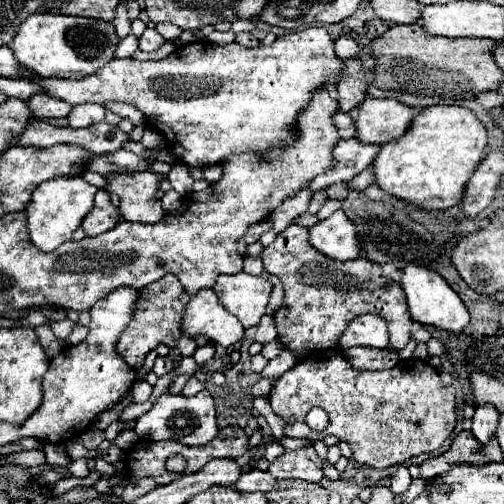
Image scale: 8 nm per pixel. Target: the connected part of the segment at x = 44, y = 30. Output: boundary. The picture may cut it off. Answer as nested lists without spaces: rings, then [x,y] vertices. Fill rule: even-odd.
[[[35,13],[21,23],[11,49],[17,61],[31,69],[39,77],[63,77],[63,79],[81,79],[97,73],[105,63],[115,59],[115,49],[119,37],[111,21],[97,21],[89,17],[73,15],[49,15]]]

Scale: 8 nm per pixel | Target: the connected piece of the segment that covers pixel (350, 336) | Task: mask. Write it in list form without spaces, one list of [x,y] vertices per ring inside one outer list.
[[[361,315],[355,317],[339,339],[341,349],[349,349],[355,345],[385,349],[389,345],[389,334],[385,319],[379,315]]]

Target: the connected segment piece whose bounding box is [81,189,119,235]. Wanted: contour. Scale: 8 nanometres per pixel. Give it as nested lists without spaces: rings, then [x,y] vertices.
[[[99,189],[95,195],[93,213],[89,213],[89,217],[85,217],[85,221],[81,223],[81,229],[87,235],[101,235],[101,233],[113,229],[117,221],[119,221],[119,209],[111,203],[109,193],[105,189]]]

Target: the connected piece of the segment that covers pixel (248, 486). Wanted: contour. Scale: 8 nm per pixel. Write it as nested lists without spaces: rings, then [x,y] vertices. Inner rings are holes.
[[[249,469],[239,477],[239,481],[235,483],[235,489],[237,491],[263,491],[263,493],[267,493],[269,489],[273,489],[275,481],[277,479],[269,471]]]

